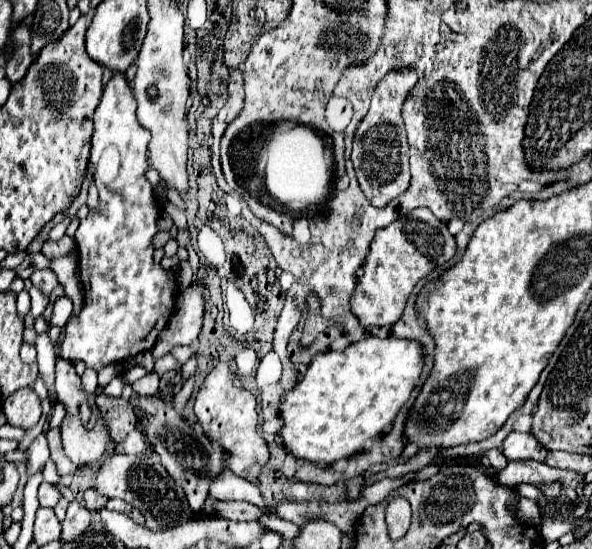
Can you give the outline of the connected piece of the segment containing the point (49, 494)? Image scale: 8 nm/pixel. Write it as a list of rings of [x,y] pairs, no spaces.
[[[42,483],[38,489],[38,499],[40,499],[42,507],[54,507],[60,499],[60,491],[52,483]]]

